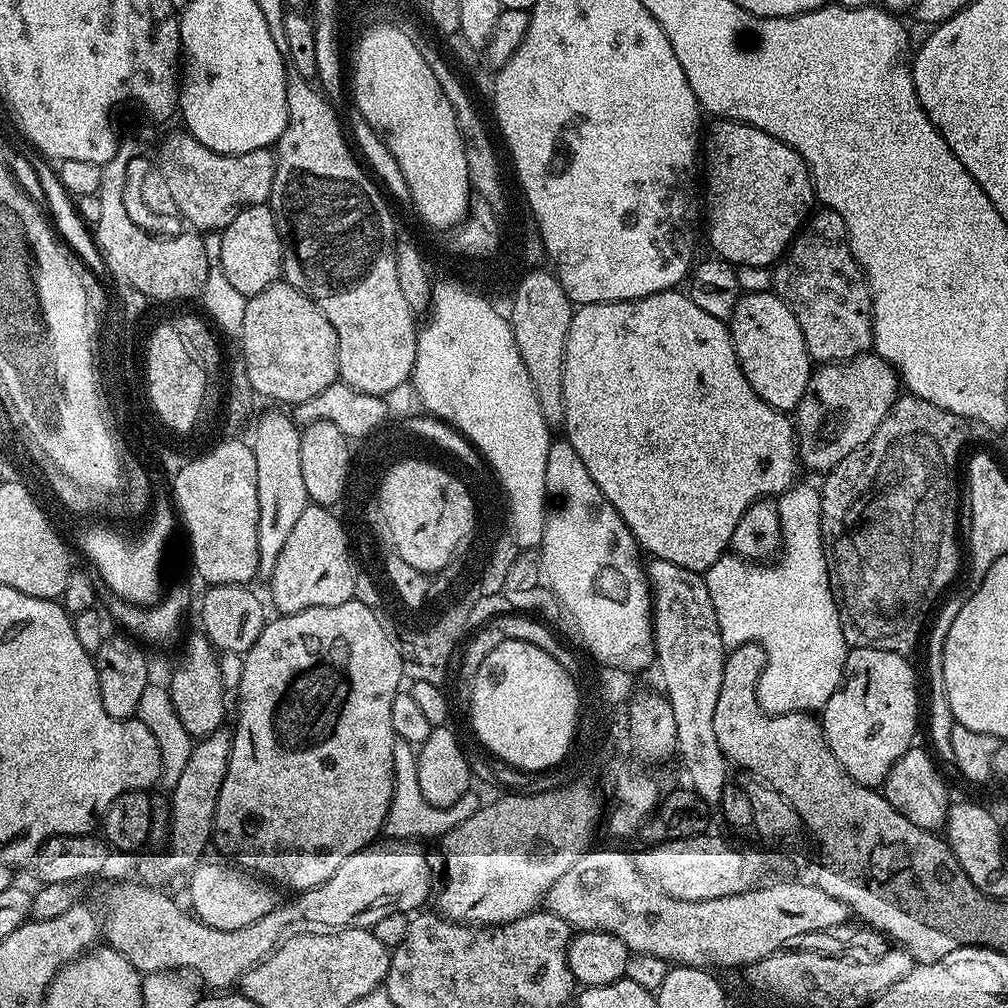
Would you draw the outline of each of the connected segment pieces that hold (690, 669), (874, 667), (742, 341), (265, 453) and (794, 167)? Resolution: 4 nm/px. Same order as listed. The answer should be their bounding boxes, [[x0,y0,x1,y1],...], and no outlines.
[[646,559,728,806],[822,648,922,789],[730,291,814,414],[251,411,309,577],[702,119,814,268]]

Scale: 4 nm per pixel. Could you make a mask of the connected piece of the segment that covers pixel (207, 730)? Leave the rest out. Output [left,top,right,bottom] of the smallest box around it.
[166,631,226,738]

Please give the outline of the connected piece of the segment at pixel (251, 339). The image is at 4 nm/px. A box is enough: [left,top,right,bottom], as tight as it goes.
[242,282,340,406]

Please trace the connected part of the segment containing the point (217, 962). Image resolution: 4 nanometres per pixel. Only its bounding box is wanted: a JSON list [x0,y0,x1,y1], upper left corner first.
[102,846,434,990]

